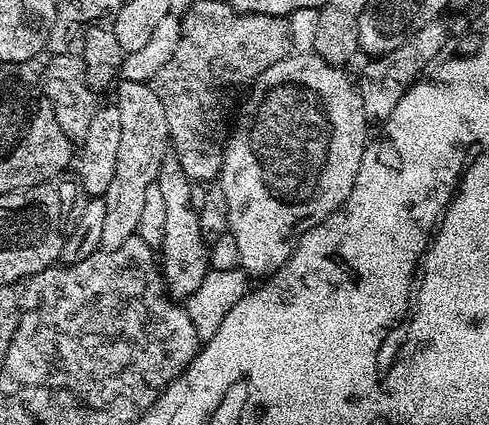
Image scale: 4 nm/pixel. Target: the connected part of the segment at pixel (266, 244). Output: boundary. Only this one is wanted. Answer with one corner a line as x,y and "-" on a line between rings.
291,53
285,59
276,61
263,75
258,76
249,92
250,104
246,107
246,116
242,119
242,124
238,128
233,128
226,144
224,161
222,162
222,173
220,176
220,186
226,197
228,197
228,217
230,218
229,234
236,241
238,250
238,262
241,270
251,277
269,277
275,271
280,270
285,263
290,260
290,254
294,252
295,241
308,229
320,225
332,213
336,213
348,201
352,189
356,185
356,173
360,173
360,161
366,152
368,136
366,136
366,105
362,100
363,92
354,88
352,80
346,76
347,72
341,67
334,67
331,63
325,63
323,59
313,53

